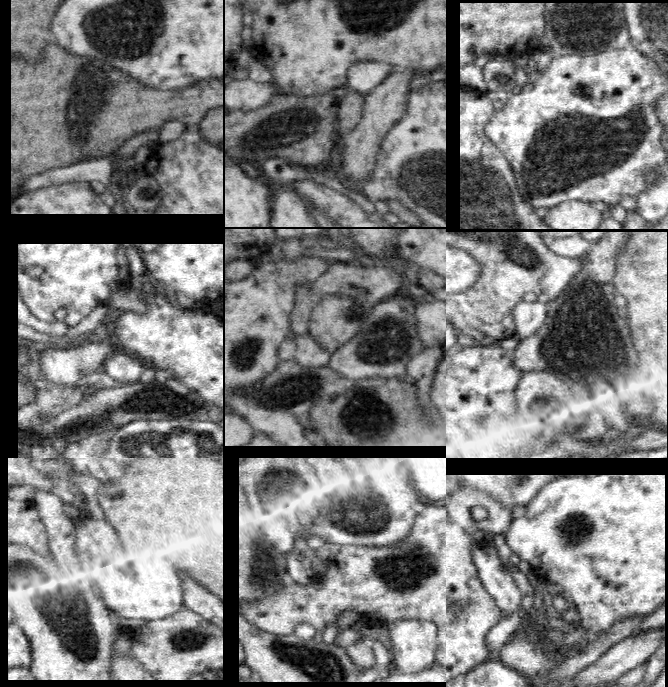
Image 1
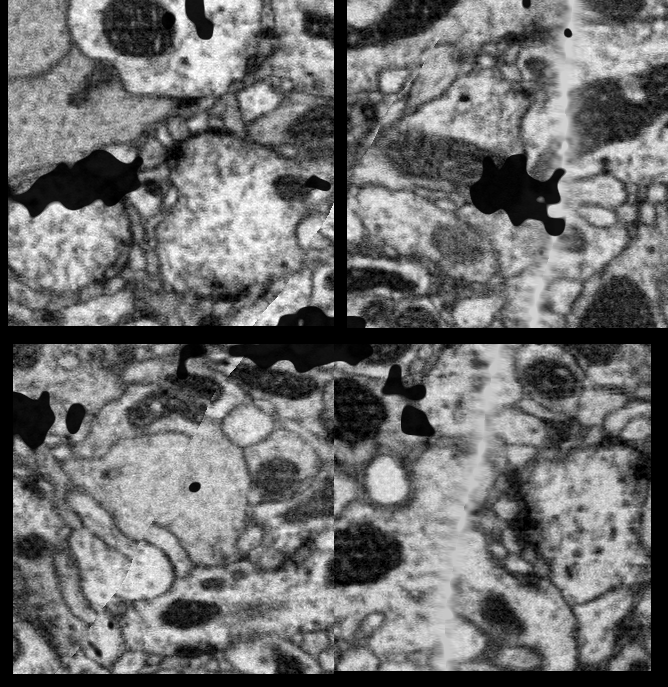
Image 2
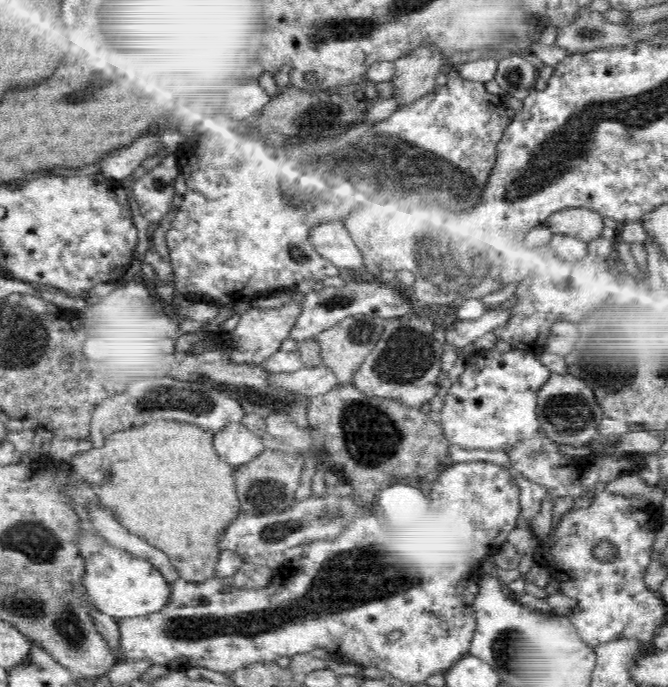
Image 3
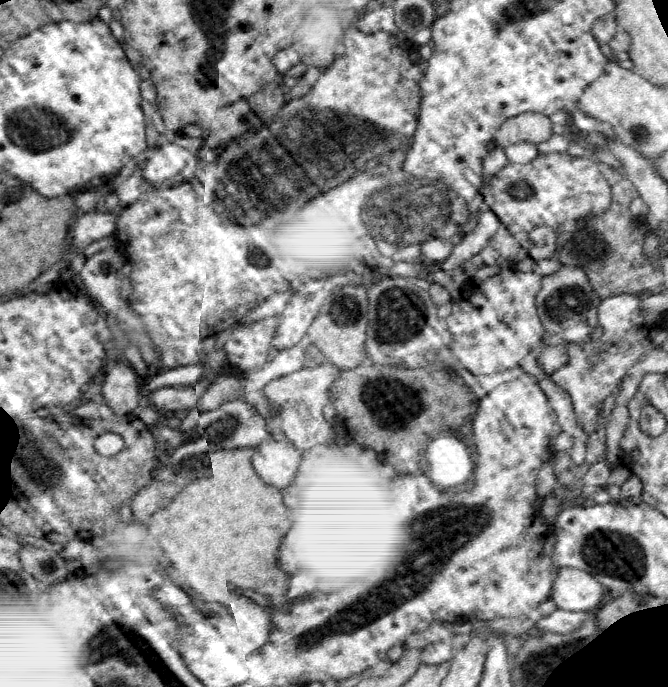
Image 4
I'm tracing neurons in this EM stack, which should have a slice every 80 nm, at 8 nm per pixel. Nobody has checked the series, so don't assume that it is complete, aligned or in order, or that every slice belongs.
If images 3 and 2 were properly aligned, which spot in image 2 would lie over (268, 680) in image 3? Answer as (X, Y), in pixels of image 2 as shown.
(280, 663)

